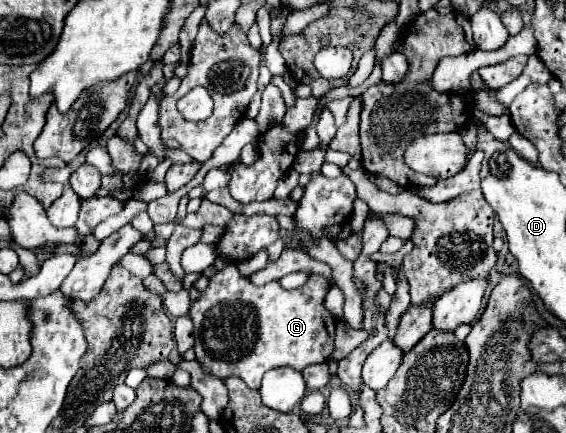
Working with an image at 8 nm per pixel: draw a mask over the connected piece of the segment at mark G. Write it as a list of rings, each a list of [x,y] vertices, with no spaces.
[[[227,265],[225,269],[217,271],[215,277],[209,279],[209,287],[201,293],[199,299],[191,303],[189,317],[193,319],[193,335],[195,335],[195,355],[201,363],[201,369],[219,377],[227,379],[231,375],[243,379],[249,387],[259,389],[261,377],[265,371],[289,365],[297,371],[303,371],[307,365],[327,361],[333,353],[333,339],[335,339],[335,323],[333,315],[327,313],[323,307],[325,293],[329,291],[329,283],[321,275],[311,275],[309,281],[293,291],[287,291],[279,285],[279,281],[271,281],[263,287],[253,285],[247,277],[239,275],[235,265]]]

